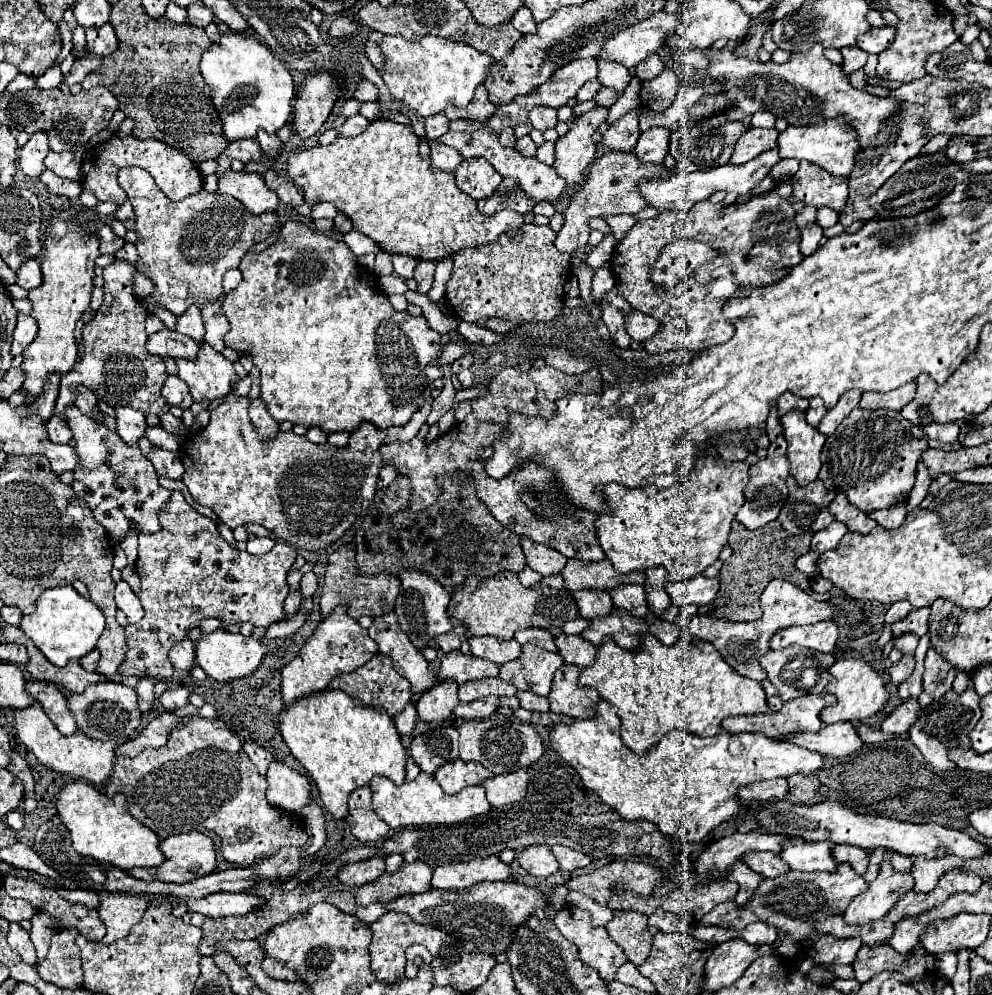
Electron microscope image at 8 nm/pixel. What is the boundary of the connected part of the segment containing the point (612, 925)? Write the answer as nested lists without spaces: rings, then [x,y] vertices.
[[[614,911],[614,919],[606,925],[610,939],[622,947],[626,959],[634,965],[642,965],[652,947],[652,935],[648,931],[648,917],[634,911]]]

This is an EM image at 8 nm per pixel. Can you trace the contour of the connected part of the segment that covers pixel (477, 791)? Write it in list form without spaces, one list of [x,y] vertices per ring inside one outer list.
[[[420,773],[414,781],[404,781],[402,785],[394,785],[388,777],[374,775],[370,779],[372,789],[372,807],[374,811],[392,827],[404,829],[412,825],[442,825],[442,823],[462,823],[474,815],[482,815],[490,811],[490,803],[486,799],[486,791],[482,785],[466,787],[454,795],[446,795],[438,781],[426,773]]]

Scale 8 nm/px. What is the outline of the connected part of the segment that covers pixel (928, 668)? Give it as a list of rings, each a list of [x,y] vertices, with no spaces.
[[[928,649],[924,661],[924,675],[922,675],[924,691],[932,693],[934,699],[940,699],[952,687],[956,673],[958,671],[954,671],[954,667],[950,667],[950,663],[942,659],[942,655],[938,655],[934,649]]]

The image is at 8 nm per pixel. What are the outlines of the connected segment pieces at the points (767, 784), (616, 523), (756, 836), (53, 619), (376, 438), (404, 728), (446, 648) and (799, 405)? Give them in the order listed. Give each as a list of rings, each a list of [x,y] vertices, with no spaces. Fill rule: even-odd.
[[[772,779],[772,781],[758,781],[758,783],[750,783],[746,787],[740,787],[738,799],[774,803],[774,801],[784,799],[786,793],[788,793],[788,781],[786,779]]]
[[[702,455],[690,467],[692,473],[680,477],[678,485],[658,489],[654,485],[628,489],[618,483],[608,483],[602,491],[610,513],[600,513],[596,519],[596,537],[606,557],[612,561],[618,573],[644,571],[648,567],[664,567],[668,581],[690,581],[704,573],[708,565],[718,559],[720,549],[726,545],[730,535],[730,523],[738,509],[744,505],[744,487],[748,483],[748,463],[724,461],[722,457]]]
[[[750,831],[750,833],[734,833],[730,837],[724,837],[716,843],[712,843],[698,859],[696,873],[706,875],[712,865],[720,871],[728,871],[728,865],[742,859],[746,851],[772,851],[780,853],[780,835],[768,835],[762,831]]]
[[[70,585],[54,587],[46,589],[36,599],[36,611],[22,617],[20,629],[32,639],[32,643],[52,665],[64,667],[70,659],[80,659],[96,647],[96,641],[104,629],[104,613],[90,599],[78,595]]]
[[[426,389],[426,403],[422,405],[422,411],[416,411],[410,417],[410,423],[406,423],[404,427],[378,429],[372,423],[364,421],[356,431],[350,433],[348,447],[342,449],[330,447],[328,443],[314,445],[304,435],[296,435],[292,431],[278,431],[274,439],[262,439],[254,431],[254,425],[248,417],[250,399],[230,393],[226,395],[226,399],[222,399],[220,405],[212,409],[208,425],[202,431],[196,431],[184,439],[180,447],[180,457],[186,467],[182,481],[194,501],[214,509],[220,521],[230,529],[236,529],[244,523],[258,523],[270,529],[276,539],[284,543],[290,543],[300,549],[322,549],[338,541],[354,525],[356,517],[370,505],[376,493],[378,473],[384,465],[380,445],[390,441],[410,441],[420,431],[432,407],[430,391],[432,389]]]
[[[406,703],[404,711],[394,717],[394,723],[396,723],[400,735],[410,735],[414,729],[414,721],[416,721],[416,707],[412,703]]]
[[[458,625],[458,627],[454,627],[454,631],[450,631],[446,635],[438,635],[436,643],[444,653],[450,653],[454,649],[460,649],[460,641],[464,635],[468,635],[468,629],[464,625]]]
[[[790,391],[778,397],[778,415],[784,415],[786,411],[792,411],[792,409],[804,409],[804,407],[808,407],[808,401]]]

